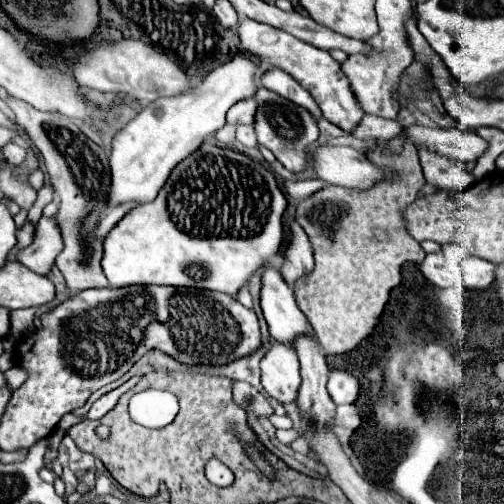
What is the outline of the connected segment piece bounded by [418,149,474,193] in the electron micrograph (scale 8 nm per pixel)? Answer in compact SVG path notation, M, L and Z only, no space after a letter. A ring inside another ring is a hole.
M420 149L420 165L426 177L426 183L432 185L434 189L442 191L464 191L474 183L474 175L466 173L458 165L450 163L444 157L438 157L436 153L428 149Z

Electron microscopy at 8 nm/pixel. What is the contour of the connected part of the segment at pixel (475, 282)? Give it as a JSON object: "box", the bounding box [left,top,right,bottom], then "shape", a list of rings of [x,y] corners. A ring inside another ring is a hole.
{"box":[458,257,494,291],"shape":[[[468,257],[468,261],[464,261],[468,267],[466,269],[458,269],[460,273],[460,283],[466,289],[476,289],[476,291],[484,291],[490,287],[492,279],[494,279],[494,263],[478,259],[478,257]]]}

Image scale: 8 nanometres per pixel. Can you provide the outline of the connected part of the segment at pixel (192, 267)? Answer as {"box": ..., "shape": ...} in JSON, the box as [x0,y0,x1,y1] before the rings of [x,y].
{"box":[100,143,286,295],"shape":[[[212,143],[204,147],[208,155],[216,155],[228,171],[232,171],[232,203],[240,207],[240,215],[244,215],[244,223],[240,223],[240,235],[216,235],[216,239],[196,239],[196,235],[184,235],[184,231],[176,231],[168,219],[160,219],[160,211],[152,211],[152,207],[138,205],[130,209],[116,227],[104,239],[104,257],[100,261],[102,271],[110,283],[110,287],[128,287],[128,285],[174,285],[174,287],[196,287],[196,289],[212,289],[228,295],[236,295],[236,291],[248,283],[250,275],[264,267],[272,255],[280,251],[282,243],[282,213],[286,209],[286,199],[274,179],[274,175],[258,161],[250,157],[220,149]]]}

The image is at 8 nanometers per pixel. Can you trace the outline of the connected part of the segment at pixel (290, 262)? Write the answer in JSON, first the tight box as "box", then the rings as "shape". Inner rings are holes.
{"box":[280,219,314,285],"shape":[[[292,219],[290,221],[290,243],[282,253],[282,267],[280,273],[288,285],[292,285],[298,277],[306,275],[314,267],[314,255],[312,255],[312,243],[308,235],[304,235],[304,229]]]}

